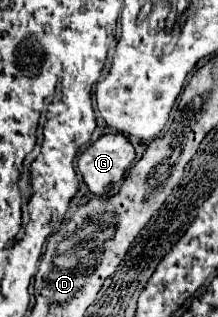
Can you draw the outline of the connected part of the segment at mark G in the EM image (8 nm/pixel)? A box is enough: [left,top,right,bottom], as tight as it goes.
[78,133,134,197]

